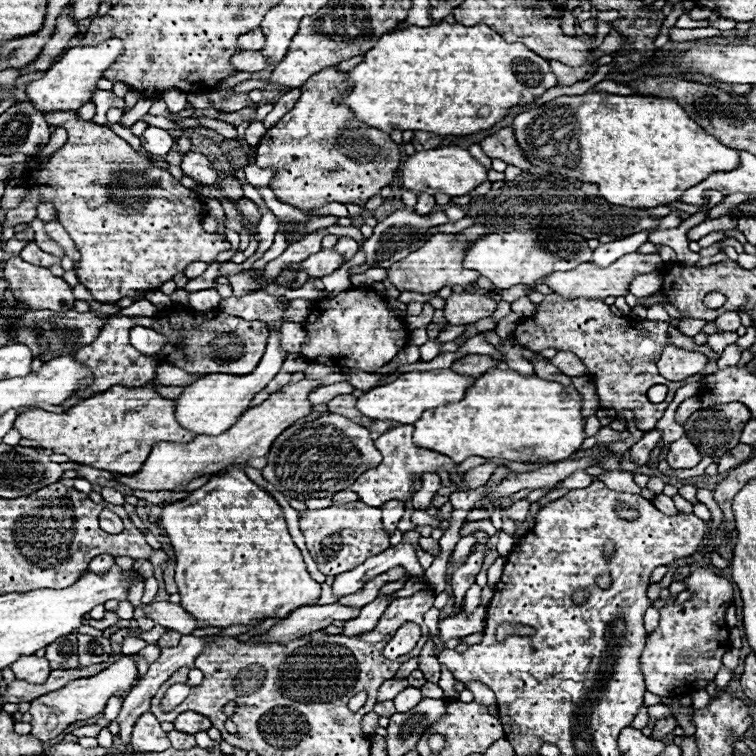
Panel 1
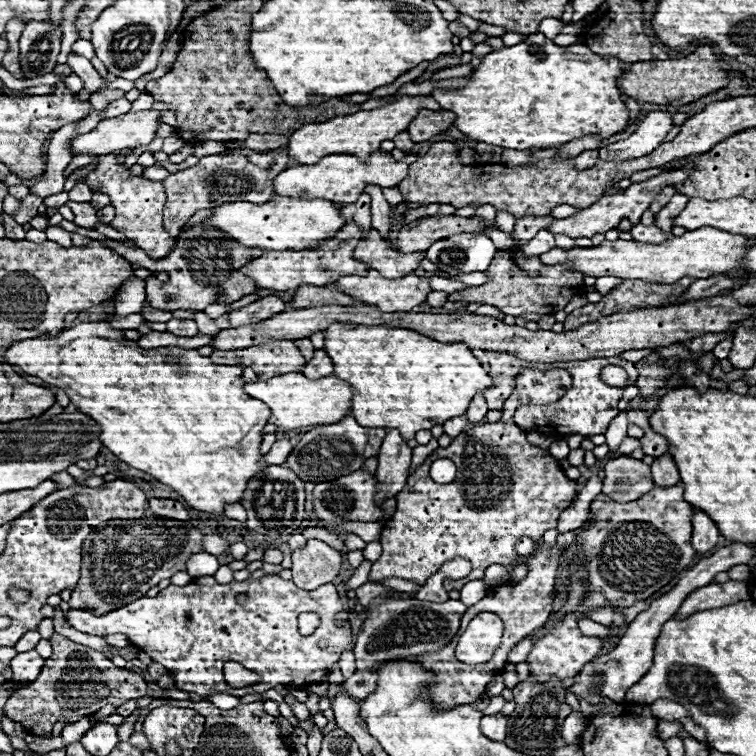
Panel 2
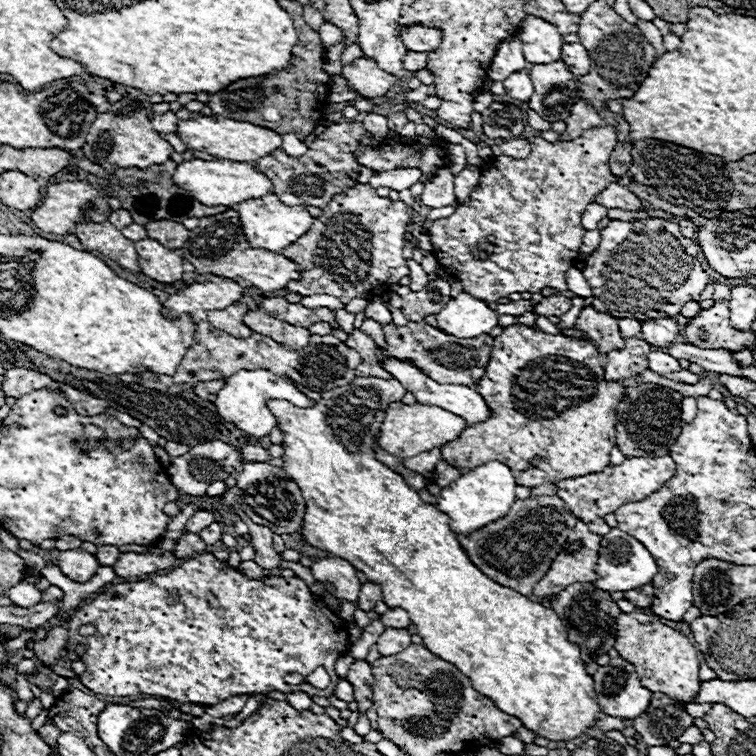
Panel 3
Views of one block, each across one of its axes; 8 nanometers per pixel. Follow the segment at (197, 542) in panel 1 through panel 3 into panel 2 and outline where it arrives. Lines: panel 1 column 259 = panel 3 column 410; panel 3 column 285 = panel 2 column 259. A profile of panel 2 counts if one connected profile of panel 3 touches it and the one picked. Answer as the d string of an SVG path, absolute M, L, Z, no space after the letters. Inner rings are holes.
M98 320L98 322L78 322L72 328L64 328L60 330L56 336L38 336L38 338L26 338L20 342L14 342L12 346L6 348L4 358L8 364L22 368L26 374L32 374L36 378L42 378L44 382L62 388L70 402L76 404L78 412L88 414L92 420L98 422L100 430L100 440L102 444L122 462L126 462L132 468L138 468L150 476L154 476L156 480L160 480L162 484L170 486L172 490L176 490L180 496L184 496L184 500L202 512L210 512L210 514L222 514L224 512L224 504L228 502L238 502L240 494L244 492L244 486L250 478L254 478L262 468L262 454L260 454L260 442L262 442L262 428L268 422L268 406L264 406L264 402L248 396L244 392L244 380L242 380L242 370L240 366L224 366L224 364L214 364L210 358L200 356L196 350L182 350L178 346L168 346L168 348L150 348L144 350L136 344L136 340L128 340L124 338L124 330L112 328L108 320Z

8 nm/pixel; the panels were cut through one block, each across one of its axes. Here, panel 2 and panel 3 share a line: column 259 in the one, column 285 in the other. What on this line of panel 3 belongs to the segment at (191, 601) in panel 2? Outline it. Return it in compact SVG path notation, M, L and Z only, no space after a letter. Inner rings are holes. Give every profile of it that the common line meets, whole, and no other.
M210 552L186 560L168 574L152 574L146 580L110 586L106 594L98 594L92 602L74 610L68 630L68 660L82 660L86 664L86 672L80 676L80 682L92 692L104 696L148 694L206 706L214 706L230 696L270 694L274 690L284 694L302 690L310 696L332 696L338 684L338 676L334 672L336 660L344 656L350 646L348 624L340 620L318 596L314 596L304 580L278 576L250 580L238 570L224 570L222 562L214 560ZM86 624L94 624L96 634L82 636L78 628ZM78 642L88 648L84 656L76 656L72 652L72 646ZM318 666L324 666L332 680L324 690L318 690L308 682L298 686L284 682L284 676L290 672L298 672L306 678Z

